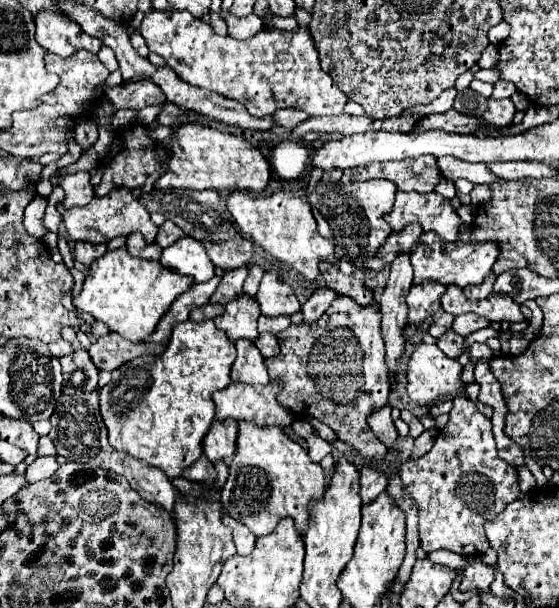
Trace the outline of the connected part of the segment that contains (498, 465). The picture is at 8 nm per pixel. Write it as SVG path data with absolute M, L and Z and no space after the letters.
M457 397L453 401L453 409L451 409L449 417L451 419L445 425L445 429L441 429L437 433L431 451L419 459L411 459L411 461L403 463L399 469L399 475L401 475L405 491L409 491L409 495L417 503L421 549L425 553L431 553L437 549L447 549L447 551L455 551L459 555L479 557L489 549L489 541L483 531L485 521L491 521L501 511L505 511L505 505L513 503L519 495L517 469L513 465L505 463L497 455L495 439L491 433L491 421L475 407L473 401L469 401L467 397Z

